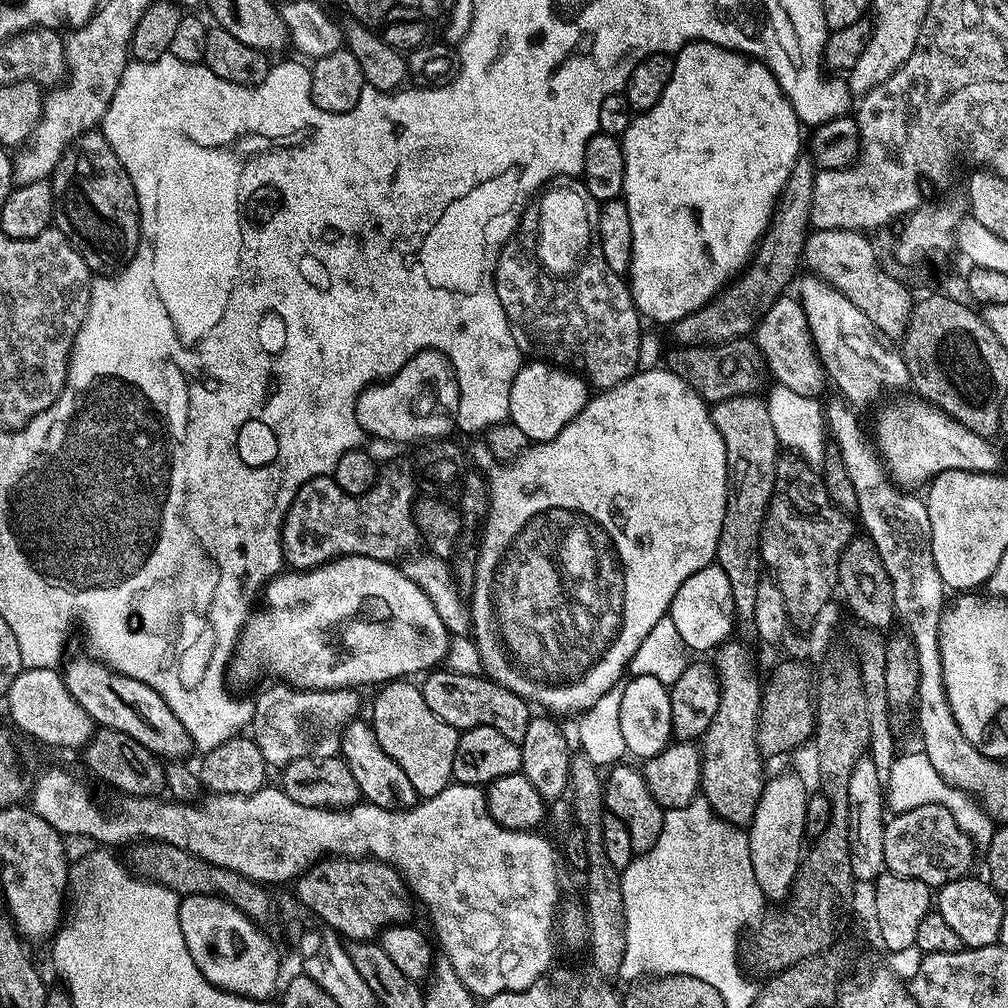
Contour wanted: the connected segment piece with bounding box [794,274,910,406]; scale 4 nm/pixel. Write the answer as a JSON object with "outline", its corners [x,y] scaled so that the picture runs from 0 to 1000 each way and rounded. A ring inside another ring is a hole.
{"outline":[[[809,272],[795,273],[788,290],[800,312],[802,326],[810,340],[810,349],[817,361],[820,376],[829,380],[834,394],[842,402],[863,401],[876,389],[885,389],[888,385],[901,385],[903,378],[899,359],[892,348],[873,332],[872,327],[843,300],[830,286]]]}

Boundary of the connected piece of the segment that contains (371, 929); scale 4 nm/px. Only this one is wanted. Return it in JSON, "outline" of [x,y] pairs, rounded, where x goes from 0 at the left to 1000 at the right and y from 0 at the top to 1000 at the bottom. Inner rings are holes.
{"outline":[[[325,849],[299,865],[292,874],[292,880],[294,880],[292,888],[301,900],[303,897],[319,916],[329,920],[326,922],[330,926],[346,934],[369,933],[376,930],[377,926],[387,918],[399,917],[410,912],[409,897],[405,894],[406,878],[388,857],[380,857],[377,853],[351,849]]]}

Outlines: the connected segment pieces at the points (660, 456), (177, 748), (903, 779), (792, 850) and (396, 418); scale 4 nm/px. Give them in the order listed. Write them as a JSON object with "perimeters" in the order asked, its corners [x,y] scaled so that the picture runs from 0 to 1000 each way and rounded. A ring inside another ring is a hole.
{"perimeters":[[[[662,364],[643,365],[628,369],[625,375],[621,375],[613,383],[608,385],[600,385],[592,388],[590,392],[584,396],[582,403],[570,413],[563,423],[561,423],[550,435],[538,437],[529,439],[515,452],[512,456],[503,458],[495,458],[489,464],[483,465],[482,479],[484,481],[484,512],[478,521],[478,527],[474,532],[474,547],[472,549],[472,568],[468,574],[468,582],[466,584],[466,604],[468,610],[468,623],[466,631],[471,636],[474,649],[477,650],[477,661],[485,675],[492,679],[497,679],[510,688],[514,688],[518,693],[524,695],[525,699],[533,700],[537,698],[537,703],[543,704],[545,707],[553,708],[552,706],[570,706],[575,708],[589,700],[589,696],[593,695],[598,688],[608,682],[612,677],[615,669],[619,669],[629,645],[633,643],[637,633],[641,631],[649,623],[651,618],[657,612],[664,610],[666,595],[673,587],[673,583],[677,581],[677,577],[685,573],[692,565],[696,565],[702,560],[707,559],[710,554],[710,543],[712,542],[712,530],[716,530],[716,514],[720,510],[720,482],[722,475],[720,474],[720,450],[718,449],[718,439],[712,431],[712,427],[706,418],[706,411],[703,402],[698,394],[693,393],[689,387],[681,379],[677,379],[677,375],[673,375],[673,371],[664,369]]],[[[75,651],[69,655],[62,663],[65,685],[69,685],[77,700],[81,700],[81,704],[85,704],[85,708],[89,708],[91,715],[98,721],[129,728],[133,736],[145,740],[145,744],[149,744],[165,756],[182,755],[183,749],[191,745],[192,739],[187,725],[181,720],[181,716],[177,716],[177,712],[173,712],[173,704],[165,700],[157,685],[153,685],[137,673],[112,667],[106,658],[98,654]]],[[[909,744],[909,746],[897,746],[897,747],[895,747],[895,746],[896,745],[894,745],[892,747],[892,749],[890,749],[888,751],[888,754],[886,756],[886,759],[883,761],[883,770],[882,770],[882,772],[880,774],[880,777],[878,777],[876,779],[877,792],[878,792],[878,795],[879,795],[880,805],[882,807],[888,808],[888,807],[891,807],[891,806],[898,806],[899,804],[907,804],[911,800],[919,800],[920,798],[922,798],[922,796],[923,796],[922,792],[929,792],[930,791],[930,794],[929,794],[930,798],[932,798],[933,800],[935,800],[938,804],[942,804],[942,808],[946,808],[946,815],[950,815],[950,819],[953,821],[953,823],[956,824],[956,826],[958,826],[959,829],[966,834],[967,840],[969,842],[972,842],[972,843],[978,843],[982,839],[982,831],[986,831],[986,827],[987,827],[988,824],[987,824],[987,822],[984,822],[985,817],[986,817],[986,814],[985,814],[984,811],[981,810],[979,804],[970,797],[968,791],[967,790],[961,790],[960,787],[955,786],[954,784],[950,784],[942,776],[938,776],[938,772],[935,772],[935,768],[931,768],[931,764],[927,764],[927,760],[924,758],[923,752],[915,744]],[[956,807],[960,811],[968,813],[969,815],[972,816],[974,820],[976,820],[976,821],[980,821],[981,820],[981,821],[976,826],[973,827],[973,825],[974,825],[973,821],[964,813],[960,812]]],[[[778,766],[767,774],[765,771],[752,792],[748,812],[740,824],[744,835],[744,855],[748,855],[748,871],[752,871],[759,894],[777,894],[786,883],[796,852],[794,836],[800,833],[798,813],[803,789],[803,783],[798,783],[797,776],[788,767]]],[[[428,347],[423,349],[416,349],[411,351],[403,359],[403,363],[399,363],[399,367],[395,367],[388,373],[384,379],[374,379],[361,386],[353,395],[353,418],[355,423],[359,423],[359,427],[366,434],[374,433],[377,437],[390,437],[393,440],[405,440],[408,437],[421,437],[420,438],[432,438],[436,438],[438,435],[443,434],[444,428],[447,425],[451,426],[454,421],[454,414],[456,412],[456,388],[452,382],[452,372],[448,369],[448,360],[444,358],[444,355],[438,352],[438,349],[430,349]]]]}

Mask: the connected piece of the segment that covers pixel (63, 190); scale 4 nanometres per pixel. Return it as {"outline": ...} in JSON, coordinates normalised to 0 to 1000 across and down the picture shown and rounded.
{"outline":[[[102,130],[84,131],[73,145],[67,146],[52,171],[50,182],[57,201],[54,211],[55,225],[65,232],[67,239],[81,252],[92,271],[114,272],[126,264],[139,243],[139,205],[133,181],[129,181],[129,173],[125,173],[121,161],[117,161]]]}

